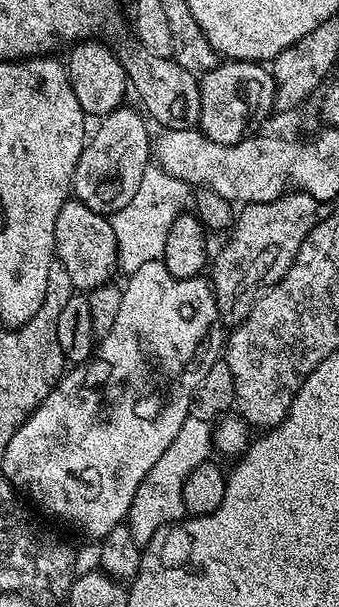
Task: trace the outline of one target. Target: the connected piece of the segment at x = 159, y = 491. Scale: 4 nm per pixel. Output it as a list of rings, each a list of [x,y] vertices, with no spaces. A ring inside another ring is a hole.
[[[198,417],[186,418],[184,424],[180,426],[176,438],[164,450],[164,454],[160,456],[159,460],[156,460],[156,464],[149,469],[148,475],[141,482],[130,505],[126,525],[132,532],[132,538],[138,547],[146,546],[148,540],[162,526],[173,521],[181,521],[185,517],[184,480],[193,467],[198,467],[211,457],[212,451],[213,429],[211,423],[202,421]]]

